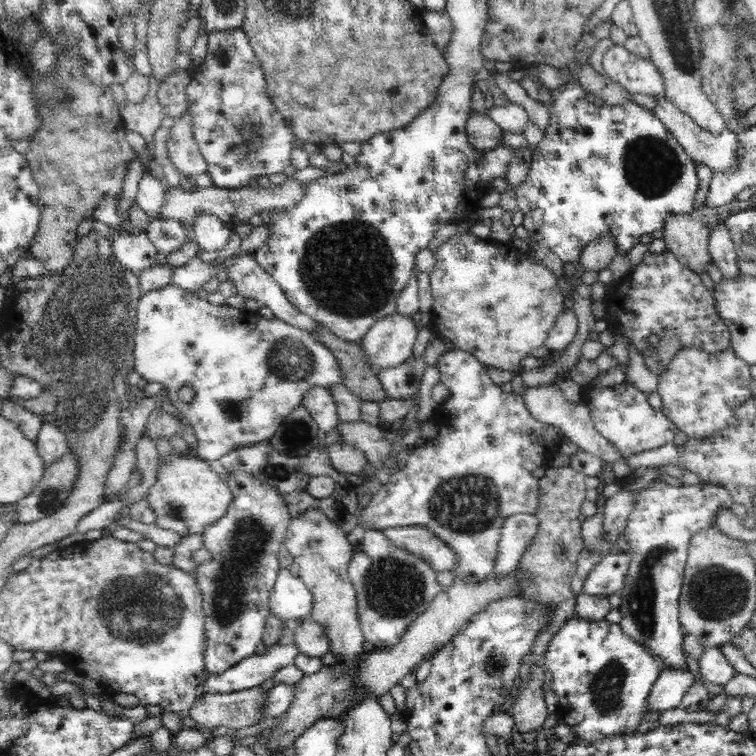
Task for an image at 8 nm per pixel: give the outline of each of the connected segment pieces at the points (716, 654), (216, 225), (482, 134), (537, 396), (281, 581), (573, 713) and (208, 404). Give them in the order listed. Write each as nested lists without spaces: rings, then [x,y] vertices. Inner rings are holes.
[[[719,646],[704,647],[697,662],[701,676],[712,684],[724,686],[736,674],[734,667],[728,663]]]
[[[199,213],[193,219],[190,232],[198,244],[198,255],[207,251],[222,253],[232,236],[233,227],[214,215]]]
[[[472,112],[467,120],[468,143],[478,151],[496,149],[503,137],[503,130],[487,115]]]
[[[548,383],[542,386],[542,388],[536,389],[524,385],[524,388],[522,388],[522,398],[531,416],[540,422],[550,423],[552,426],[557,427],[562,436],[578,444],[581,450],[590,452],[594,456],[599,456],[603,461],[608,463],[620,460],[622,456],[621,452],[616,450],[616,447],[612,446],[612,443],[595,429],[588,408],[581,402],[573,404],[566,400],[564,394],[562,394],[562,390],[560,390],[556,383]]]
[[[281,568],[272,587],[269,603],[271,614],[276,614],[283,621],[310,620],[313,596],[298,575],[292,574],[290,568]]]
[[[572,615],[550,640],[545,652],[546,684],[558,696],[559,721],[572,728],[576,734],[572,744],[590,745],[604,737],[636,732],[642,716],[648,714],[648,696],[662,671],[664,667],[660,659],[656,659],[640,643],[624,634],[620,623],[611,623],[606,618],[588,621]]]
[[[172,285],[164,286],[160,290],[152,290],[146,296],[141,296],[137,308],[138,320],[135,320],[135,348],[133,350],[135,358],[134,367],[138,370],[138,374],[142,378],[146,378],[148,382],[160,382],[163,389],[166,390],[170,403],[189,421],[197,436],[197,452],[202,460],[207,460],[208,462],[210,460],[219,460],[224,454],[228,454],[228,452],[239,446],[250,446],[255,442],[268,441],[278,430],[284,418],[294,411],[294,408],[298,408],[301,405],[304,394],[309,389],[315,387],[330,388],[335,386],[335,384],[341,383],[340,365],[336,362],[336,356],[332,354],[332,351],[328,350],[328,347],[325,347],[322,343],[317,342],[309,334],[309,331],[291,326],[278,318],[266,320],[266,318],[260,318],[257,311],[240,310],[238,308],[231,308],[230,306],[214,306],[207,299],[200,300],[192,290],[185,290],[184,288]],[[184,384],[191,384],[196,392],[194,400],[188,403],[180,402],[178,396],[176,396],[178,390]]]

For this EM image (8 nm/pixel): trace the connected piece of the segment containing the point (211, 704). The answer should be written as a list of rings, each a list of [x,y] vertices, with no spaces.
[[[254,687],[235,693],[205,694],[196,700],[189,714],[205,731],[218,726],[227,726],[230,731],[237,730],[261,719],[267,692]]]

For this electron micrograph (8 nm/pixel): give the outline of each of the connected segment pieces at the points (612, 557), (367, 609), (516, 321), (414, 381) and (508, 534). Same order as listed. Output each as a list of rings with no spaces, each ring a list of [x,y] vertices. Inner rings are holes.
[[[626,550],[616,554],[601,555],[601,560],[590,571],[582,592],[596,596],[612,596],[624,586],[624,576],[628,572],[631,558]]]
[[[368,529],[360,543],[354,546],[354,552],[348,565],[348,574],[356,591],[359,623],[368,646],[394,647],[403,637],[403,632],[419,618],[432,602],[436,594],[443,589],[443,576],[432,570],[420,557],[408,554],[402,548],[393,547],[384,531]]]
[[[468,230],[466,233],[458,233],[457,235],[451,236],[440,248],[434,253],[436,264],[434,270],[429,273],[430,275],[430,288],[432,289],[432,297],[434,299],[434,305],[432,309],[431,323],[429,324],[432,328],[434,338],[444,338],[450,340],[453,343],[454,349],[469,352],[470,355],[474,355],[478,362],[482,363],[484,368],[494,367],[502,370],[508,370],[516,372],[520,367],[520,360],[526,358],[528,354],[532,355],[534,350],[542,347],[548,337],[548,334],[554,328],[558,316],[562,316],[564,311],[567,310],[569,305],[568,299],[564,298],[564,294],[560,291],[558,286],[559,279],[556,275],[552,274],[539,262],[534,255],[530,252],[522,254],[518,248],[510,243],[501,242],[486,242],[486,239],[478,238],[476,235]]]
[[[410,355],[401,365],[378,372],[385,395],[390,400],[408,400],[420,389],[422,375],[426,370],[424,356],[414,359]]]
[[[512,514],[502,522],[499,552],[493,575],[502,578],[517,568],[524,550],[536,537],[538,519],[534,514]]]

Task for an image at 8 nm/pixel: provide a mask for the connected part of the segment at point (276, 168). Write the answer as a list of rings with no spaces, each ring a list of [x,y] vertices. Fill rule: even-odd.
[[[216,31],[208,36],[204,64],[191,74],[187,97],[188,114],[192,115],[192,134],[207,162],[207,174],[218,188],[248,187],[250,180],[257,181],[260,176],[280,174],[292,162],[296,137],[288,130],[288,123],[277,114],[272,99],[265,94],[265,76],[261,66],[244,31]]]

